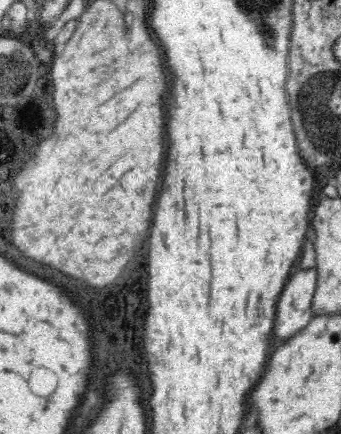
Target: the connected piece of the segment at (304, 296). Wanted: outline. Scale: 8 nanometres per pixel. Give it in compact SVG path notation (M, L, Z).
M316 269L299 270L289 276L278 301L273 335L285 340L304 329L313 318L312 297L316 289Z

